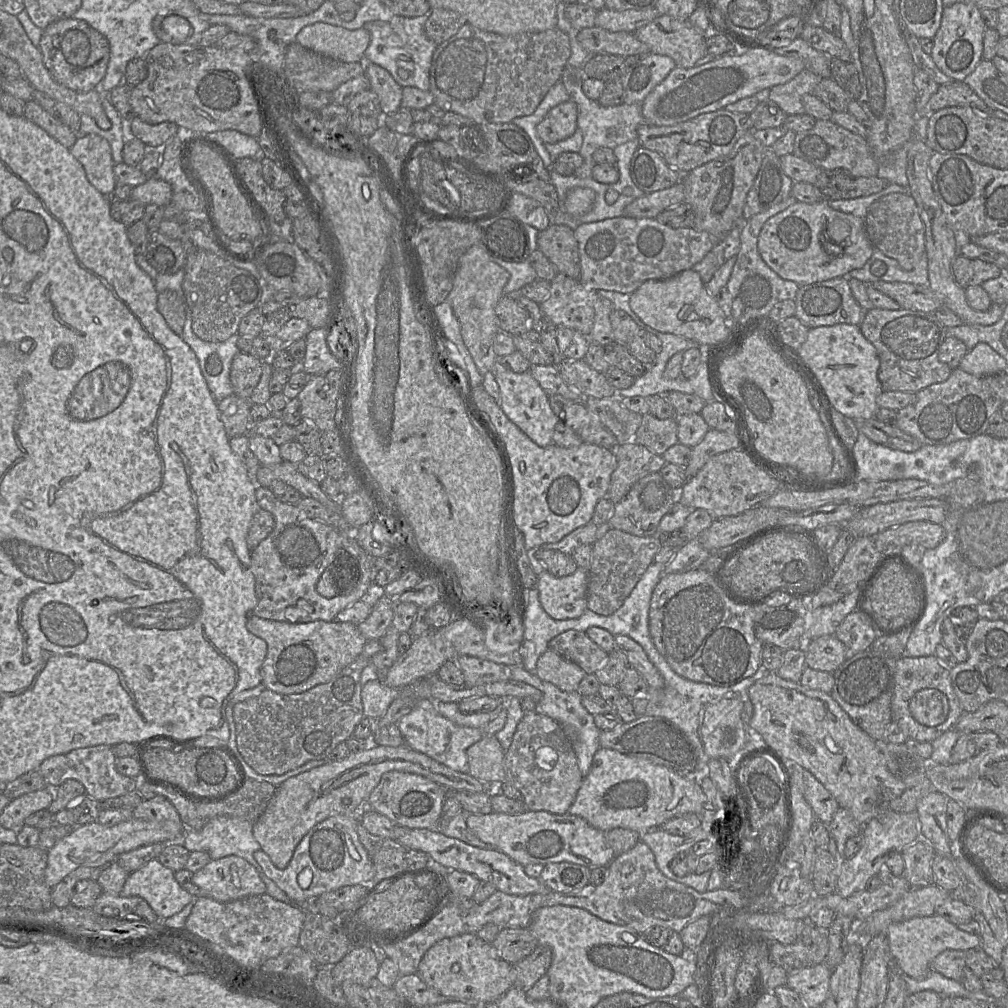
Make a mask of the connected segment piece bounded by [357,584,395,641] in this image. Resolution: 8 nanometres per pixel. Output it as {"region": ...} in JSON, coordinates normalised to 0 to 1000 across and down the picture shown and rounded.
{"region":[[[369,579],[365,592],[368,595],[368,609],[354,623],[358,630],[365,636],[377,634],[389,620],[391,611],[392,594],[381,590],[381,583]]]}

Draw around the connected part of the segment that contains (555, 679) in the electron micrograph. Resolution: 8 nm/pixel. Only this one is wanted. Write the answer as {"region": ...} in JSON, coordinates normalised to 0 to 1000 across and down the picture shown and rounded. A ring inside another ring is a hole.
{"region":[[[546,644],[535,652],[531,669],[561,687],[572,686],[574,678],[582,670],[573,660]]]}

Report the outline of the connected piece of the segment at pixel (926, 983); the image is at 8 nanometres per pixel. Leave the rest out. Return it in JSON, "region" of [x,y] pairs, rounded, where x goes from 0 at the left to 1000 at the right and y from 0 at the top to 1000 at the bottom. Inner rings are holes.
{"region":[[[924,962],[915,972],[909,972],[896,965],[902,987],[918,982],[927,983],[936,990],[938,989],[956,989],[964,992],[981,991],[976,984],[966,985],[960,983],[952,973],[937,969],[933,965]]]}

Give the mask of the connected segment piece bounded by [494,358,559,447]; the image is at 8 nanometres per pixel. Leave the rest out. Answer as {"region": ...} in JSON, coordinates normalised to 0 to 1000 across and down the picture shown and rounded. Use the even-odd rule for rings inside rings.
{"region":[[[493,355],[490,372],[496,388],[496,404],[501,412],[534,442],[543,443],[549,440],[549,431],[555,416],[547,406],[545,393],[526,369],[508,369],[494,362]]]}

